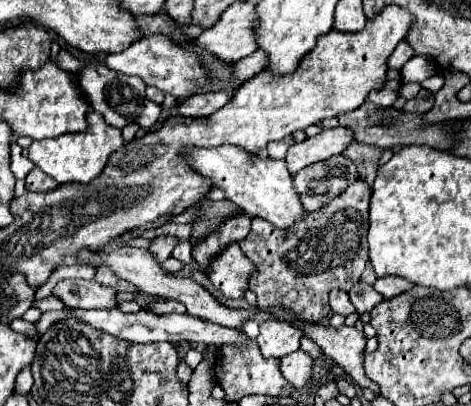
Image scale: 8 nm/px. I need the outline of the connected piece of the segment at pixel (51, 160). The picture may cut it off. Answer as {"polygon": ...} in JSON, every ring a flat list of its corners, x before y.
{"polygon":[[91,112,91,120,89,120,89,126,85,132,61,134,57,138,45,138,45,140,33,142,29,146,29,158,37,168,41,168,45,174,49,174,57,184,65,184,65,182,87,184,101,174,109,156,115,154,121,146,123,146,121,130,107,126,107,122,103,120,103,116,99,112]]}

